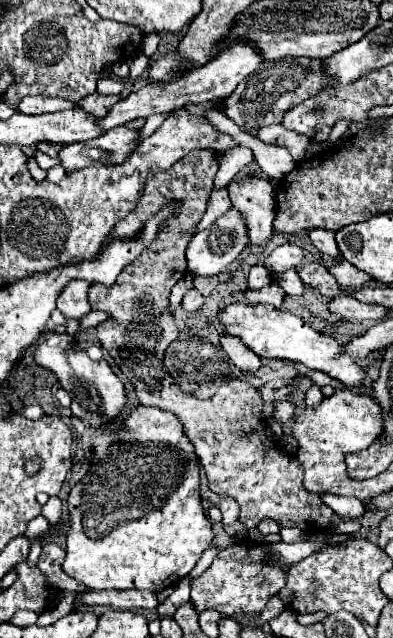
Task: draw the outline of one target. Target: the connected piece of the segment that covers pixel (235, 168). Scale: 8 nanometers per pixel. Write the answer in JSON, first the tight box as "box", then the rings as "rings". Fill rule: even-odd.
{"box":[214,147,254,189],"rings":[[[234,147],[232,151],[223,151],[219,153],[219,169],[214,179],[215,189],[227,187],[228,183],[236,177],[236,173],[254,161],[254,155],[247,147]]]}

